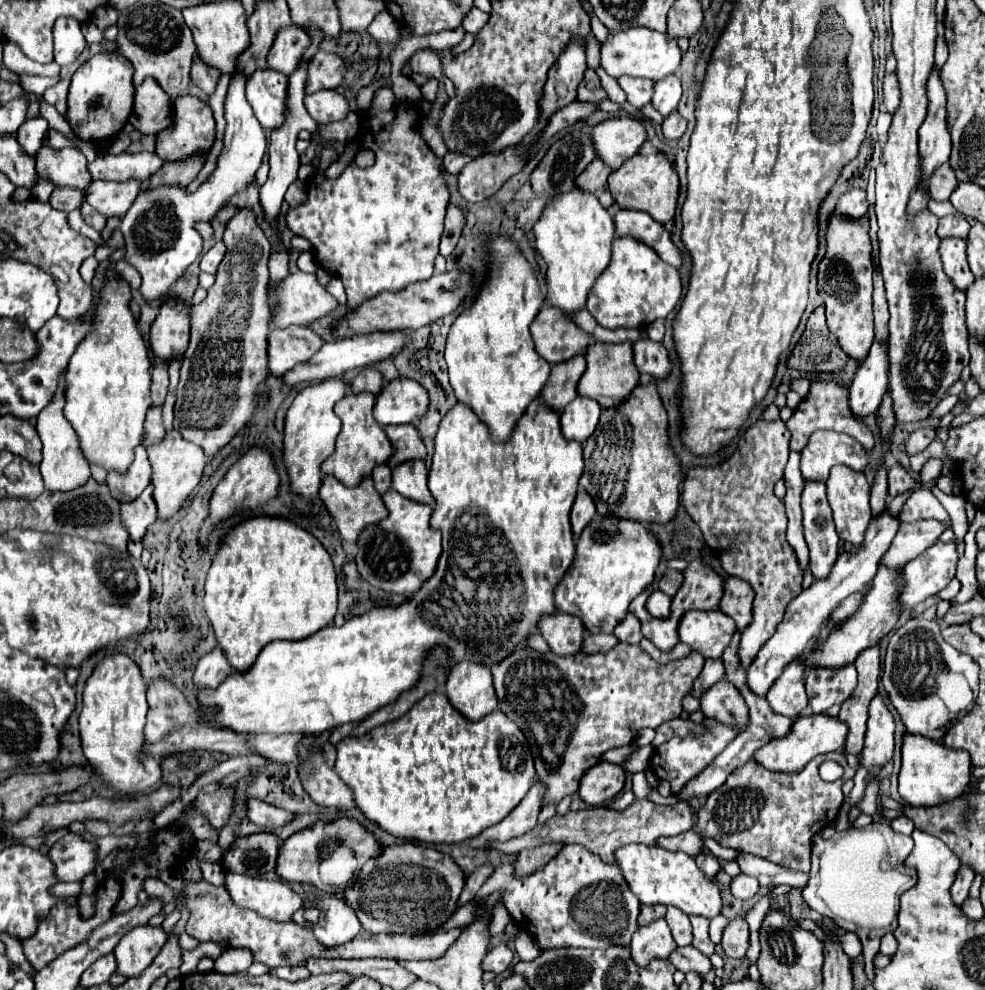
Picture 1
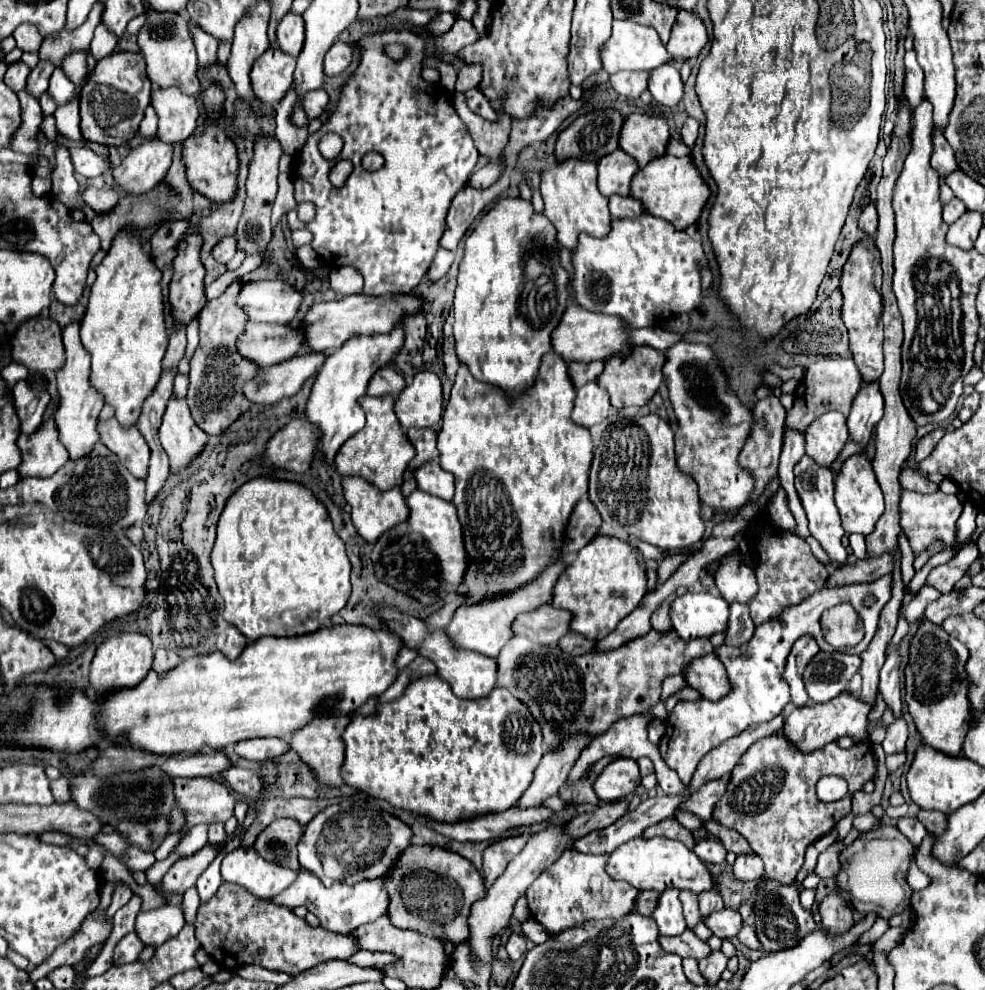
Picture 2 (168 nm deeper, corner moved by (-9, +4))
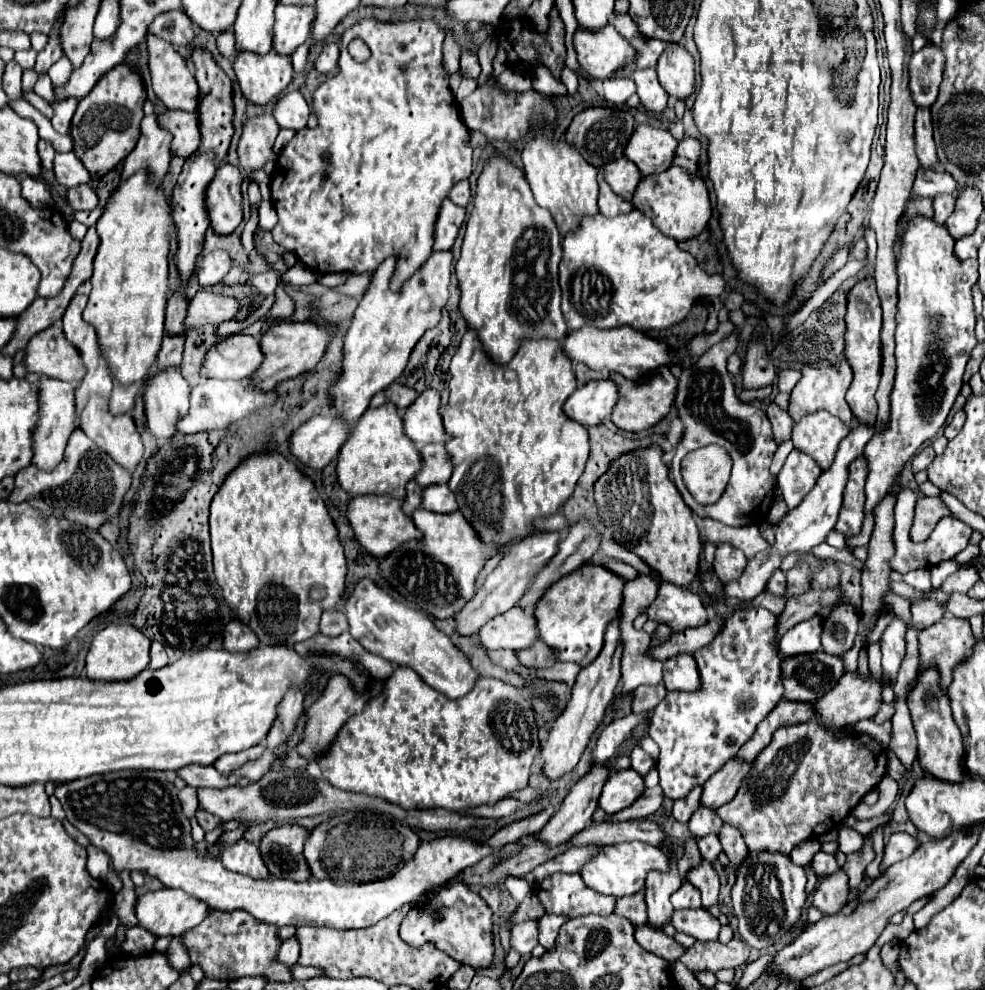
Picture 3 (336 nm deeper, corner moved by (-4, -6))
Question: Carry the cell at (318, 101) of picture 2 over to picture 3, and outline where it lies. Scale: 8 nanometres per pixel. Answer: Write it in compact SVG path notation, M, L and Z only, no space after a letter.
M292 90L284 94L278 104L274 106L274 118L280 126L292 128L292 130L302 130L308 122L310 116L310 106L304 100L304 96L298 90Z

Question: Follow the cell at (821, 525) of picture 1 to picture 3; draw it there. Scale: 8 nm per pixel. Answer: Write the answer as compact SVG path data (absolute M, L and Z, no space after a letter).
M792 450L778 474L778 490L782 492L782 498L788 508L796 508L808 492L814 488L818 476L822 470L816 460L812 460L808 454L800 450Z

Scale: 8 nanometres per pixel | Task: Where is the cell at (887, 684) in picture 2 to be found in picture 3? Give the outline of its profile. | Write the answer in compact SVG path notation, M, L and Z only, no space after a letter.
M896 616L890 626L886 628L886 632L882 634L882 670L888 676L888 680L894 684L900 664L904 660L906 654L906 642L904 642L904 632L906 626L904 622Z

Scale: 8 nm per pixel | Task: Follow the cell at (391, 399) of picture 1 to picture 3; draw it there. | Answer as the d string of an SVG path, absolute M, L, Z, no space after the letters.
M426 388L402 412L404 432L418 448L430 442L438 442L438 444L446 442L446 436L442 430L442 418L438 410L440 410L440 394L432 388Z

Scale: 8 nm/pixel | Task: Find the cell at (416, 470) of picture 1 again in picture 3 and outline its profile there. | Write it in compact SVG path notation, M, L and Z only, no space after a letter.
M430 484L422 490L422 506L430 512L438 512L438 514L448 514L458 510L456 498L450 492L448 484Z

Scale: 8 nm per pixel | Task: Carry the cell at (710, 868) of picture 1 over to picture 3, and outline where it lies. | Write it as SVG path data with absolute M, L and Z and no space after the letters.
M714 834L700 838L700 840L698 840L698 848L700 848L702 858L704 858L706 862L710 862L710 864L714 864L714 862L718 860L720 852L722 852L722 844L720 844L718 836L714 836Z

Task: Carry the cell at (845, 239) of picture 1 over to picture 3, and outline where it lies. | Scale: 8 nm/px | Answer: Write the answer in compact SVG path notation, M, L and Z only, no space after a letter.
M864 278L856 282L848 292L848 312L846 312L846 360L852 366L854 380L852 386L848 388L846 402L850 404L854 416L860 422L874 424L876 422L876 388L880 382L880 326L882 326L882 312L880 312L880 298L876 292L876 284L872 278Z

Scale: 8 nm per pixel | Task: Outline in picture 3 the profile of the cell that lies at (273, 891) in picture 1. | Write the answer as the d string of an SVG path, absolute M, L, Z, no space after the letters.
M240 840L240 842L236 842L236 846L226 848L222 852L220 860L222 860L226 870L246 874L250 878L266 878L266 876L270 876L268 868L264 866L264 862L260 858L258 846L246 842L246 840Z

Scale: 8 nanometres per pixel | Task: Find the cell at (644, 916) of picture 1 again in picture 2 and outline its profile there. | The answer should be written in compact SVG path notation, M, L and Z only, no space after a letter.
M643 890L643 892L639 892L639 896L635 900L635 910L643 916L651 916L657 906L657 900L659 900L657 890Z

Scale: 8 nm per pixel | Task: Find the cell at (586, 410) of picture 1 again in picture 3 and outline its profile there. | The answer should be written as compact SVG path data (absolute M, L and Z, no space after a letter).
M592 380L564 402L564 414L590 428L610 416L616 400L618 388L612 380Z

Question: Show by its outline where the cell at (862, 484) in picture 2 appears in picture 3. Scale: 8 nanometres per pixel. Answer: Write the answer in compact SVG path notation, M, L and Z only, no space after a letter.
M864 458L854 460L850 464L850 476L844 490L844 502L842 502L842 510L836 524L836 532L840 532L844 538L858 536L858 532L862 532L862 524L866 520L866 514L864 514L866 476L868 476L866 460Z

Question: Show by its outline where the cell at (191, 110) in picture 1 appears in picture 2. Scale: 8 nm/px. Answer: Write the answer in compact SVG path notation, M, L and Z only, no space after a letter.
M203 122L197 126L195 134L183 144L183 158L187 166L187 180L193 190L207 196L215 204L231 202L237 194L237 174L239 174L239 158L237 148L231 138L225 136L219 124Z

